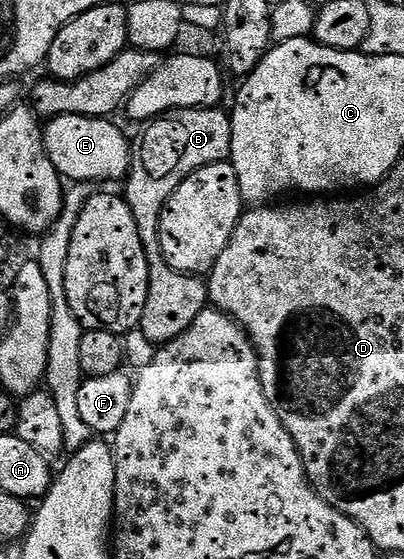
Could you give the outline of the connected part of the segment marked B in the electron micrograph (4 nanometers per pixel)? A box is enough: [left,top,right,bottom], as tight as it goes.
[123,108,233,347]

